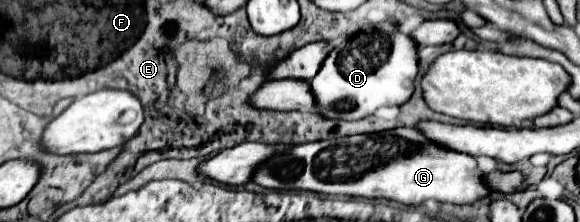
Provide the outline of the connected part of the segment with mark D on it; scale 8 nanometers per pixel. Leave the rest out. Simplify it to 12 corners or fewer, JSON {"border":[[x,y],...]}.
{"border":[[395,22],[331,50],[311,90],[359,120],[415,92],[419,46]]}

